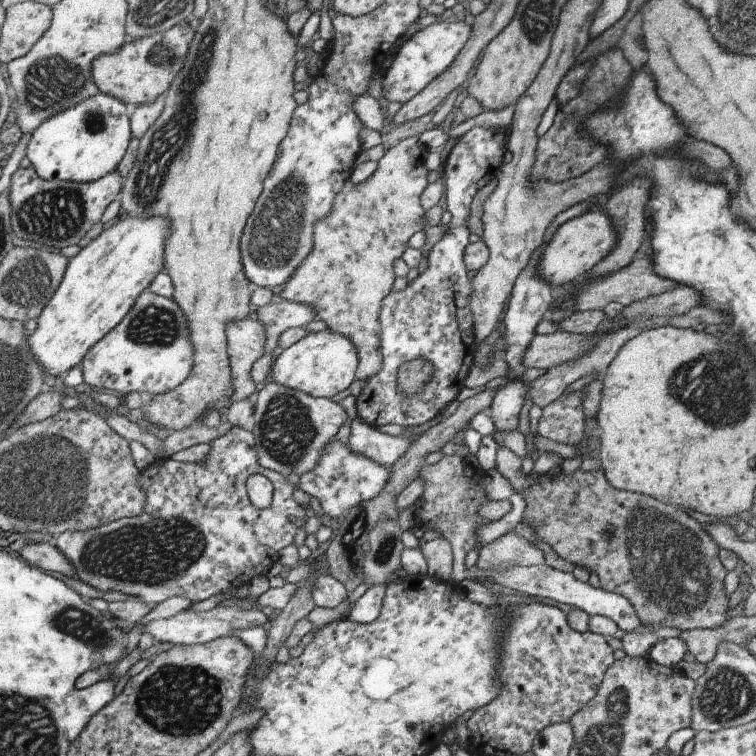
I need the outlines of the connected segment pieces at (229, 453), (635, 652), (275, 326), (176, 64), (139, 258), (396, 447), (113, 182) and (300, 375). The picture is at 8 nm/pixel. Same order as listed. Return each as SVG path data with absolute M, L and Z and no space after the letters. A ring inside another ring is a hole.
M232 427L227 434L216 438L216 440L212 440L210 444L212 450L208 452L208 456L206 456L204 462L191 464L188 462L175 462L170 458L163 460L158 459L155 463L141 470L140 476L138 476L138 482L140 482L140 488L144 490L144 512L139 516L104 522L104 524L100 524L100 528L88 528L86 532L62 532L58 534L55 538L55 546L56 548L60 548L60 552L62 552L64 556L68 556L70 564L74 564L74 570L76 570L76 574L80 576L82 583L90 585L96 588L96 590L102 590L102 592L110 592L110 590L112 590L131 595L144 600L144 602L148 602L150 605L158 605L164 602L164 600L172 598L172 596L184 596L184 598L192 600L193 603L198 603L212 596L216 596L219 593L234 591L235 589L238 590L248 586L256 576L268 574L272 565L280 561L280 550L286 548L286 546L290 546L290 544L294 542L297 530L302 528L306 521L305 510L297 503L298 491L296 486L290 484L287 478L282 476L282 474L278 474L278 472L272 470L266 470L266 468L260 464L258 454L256 454L256 448L254 448L254 436L248 429ZM260 472L266 472L266 478L274 485L272 504L270 507L264 509L256 508L250 502L246 491L246 481L248 478L253 474L260 474Z
M658 628L654 631L640 629L632 633L620 633L618 639L622 642L622 650L627 656L634 658L647 657L648 650L658 642L670 637L679 637L684 630L680 628Z
M274 295L270 304L255 308L258 321L266 330L266 348L264 354L270 354L277 349L278 338L290 328L306 327L312 320L316 320L316 310L308 304L299 304L290 300L283 300Z
M185 21L167 32L145 38L129 38L116 54L100 54L94 58L92 78L96 87L99 92L110 94L131 108L154 102L160 94L165 95L176 73L182 70L194 34L195 31Z
M121 215L114 226L106 228L98 238L94 238L92 243L88 244L88 247L82 248L76 256L69 259L61 284L54 292L52 300L35 319L37 327L28 336L28 348L32 352L32 358L44 374L49 373L57 379L66 376L72 368L82 364L86 352L96 345L98 340L102 340L120 324L136 302L136 298L140 296L140 292L147 290L150 282L164 270L164 248L168 236L170 220L166 216L140 218Z
M438 414L424 424L408 426L404 429L404 434L400 434L400 436L389 436L381 433L357 418L351 421L351 434L348 444L350 444L350 450L354 454L366 452L368 458L372 458L374 462L378 462L384 468L390 468L408 450L408 446L414 444L417 435L420 438L426 430L436 426L441 418L442 414Z
M118 166L96 182L46 181L32 167L18 168L8 189L12 231L18 238L39 243L51 252L79 245L86 232L100 222L106 208L122 192L124 182L118 174Z
M327 329L308 334L289 348L277 351L270 370L270 379L276 384L304 392L313 398L332 399L355 380L359 362L360 356L352 340Z

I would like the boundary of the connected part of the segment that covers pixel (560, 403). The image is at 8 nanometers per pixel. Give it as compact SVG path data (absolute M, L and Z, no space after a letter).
M582 391L568 392L556 398L556 402L544 406L538 434L554 442L577 446L583 440L585 418L582 414Z

